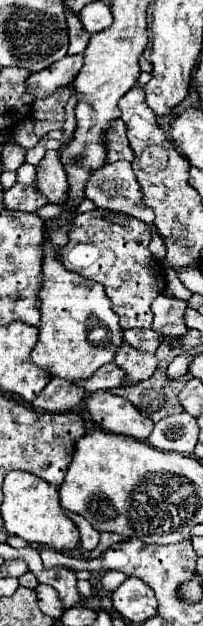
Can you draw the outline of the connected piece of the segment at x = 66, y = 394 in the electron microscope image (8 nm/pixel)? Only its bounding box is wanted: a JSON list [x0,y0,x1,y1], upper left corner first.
[32,377,86,413]

